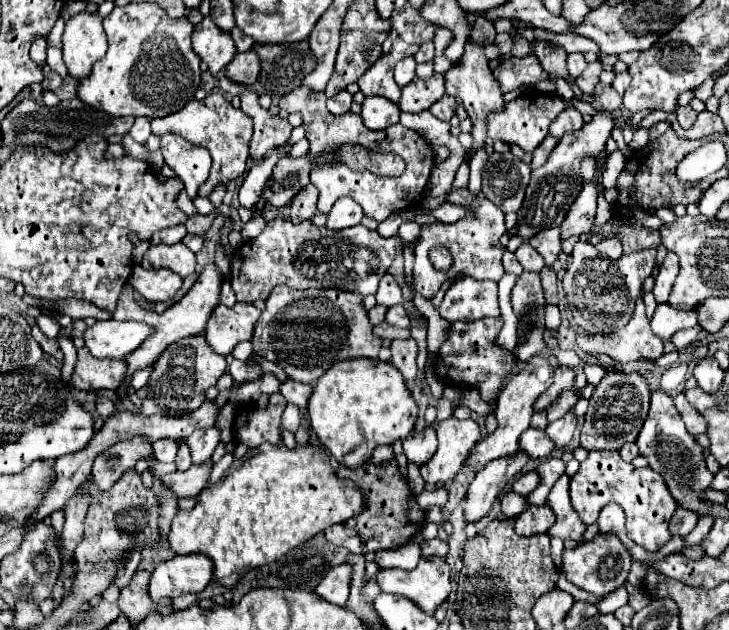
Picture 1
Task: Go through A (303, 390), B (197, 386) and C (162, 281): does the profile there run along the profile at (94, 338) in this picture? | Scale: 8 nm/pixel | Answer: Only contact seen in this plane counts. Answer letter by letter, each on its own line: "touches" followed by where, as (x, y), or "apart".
A: apart
B: apart
C: apart

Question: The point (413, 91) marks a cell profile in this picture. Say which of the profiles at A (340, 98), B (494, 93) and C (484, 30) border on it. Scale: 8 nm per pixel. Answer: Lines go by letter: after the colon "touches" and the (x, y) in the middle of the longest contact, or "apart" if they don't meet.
A: apart
B: touches (444, 84)
C: apart

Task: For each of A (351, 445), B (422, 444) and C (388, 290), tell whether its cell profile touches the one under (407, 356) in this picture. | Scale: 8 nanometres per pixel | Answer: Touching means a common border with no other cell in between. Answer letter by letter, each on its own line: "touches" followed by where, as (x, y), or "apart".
A: touches (399, 372)
B: apart
C: apart

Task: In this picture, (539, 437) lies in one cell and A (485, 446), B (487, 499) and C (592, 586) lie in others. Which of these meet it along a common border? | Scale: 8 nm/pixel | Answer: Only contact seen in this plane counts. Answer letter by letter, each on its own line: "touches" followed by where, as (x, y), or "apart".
A: touches (520, 436)
B: touches (525, 452)
C: apart

